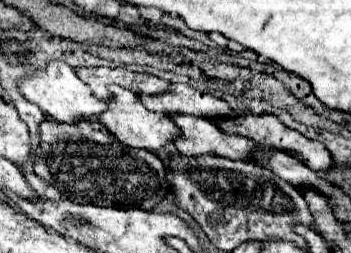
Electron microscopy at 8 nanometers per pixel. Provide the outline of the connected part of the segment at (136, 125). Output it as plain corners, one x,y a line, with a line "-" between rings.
109,87
109,91
113,93
113,99
109,101
109,111
105,111
105,115
101,115
101,123
125,145
125,147
133,147
133,149
145,149
145,151
161,151
165,145
175,143
177,137
181,137
181,131
177,129
177,125
161,113
151,113
145,109
145,105
141,103
141,99
131,93
129,89
123,87

